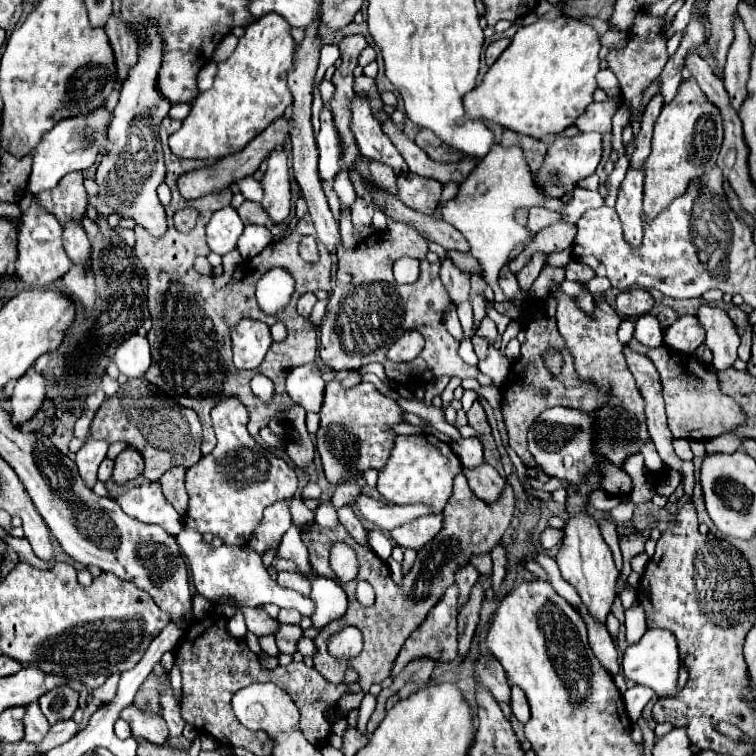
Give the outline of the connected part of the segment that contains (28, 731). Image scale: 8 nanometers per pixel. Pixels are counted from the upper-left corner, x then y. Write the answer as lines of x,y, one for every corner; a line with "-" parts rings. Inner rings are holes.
31,702
27,706
27,714
25,714
25,740
33,742
33,744
41,744
45,734
49,732
49,722
45,722
39,704

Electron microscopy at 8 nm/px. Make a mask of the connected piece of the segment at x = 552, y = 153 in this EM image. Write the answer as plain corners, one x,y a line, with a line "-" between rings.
581,132
573,138
555,138
547,150
543,168
535,174
537,186
541,186
541,190
551,196
561,198
563,194
571,192
579,180
591,176
597,170
601,154
603,154
603,136
597,132

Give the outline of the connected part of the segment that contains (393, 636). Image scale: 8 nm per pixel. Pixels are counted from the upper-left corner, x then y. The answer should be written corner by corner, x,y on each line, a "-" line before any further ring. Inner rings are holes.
458,474
454,479
453,496
443,510
441,532
429,544
425,544
419,550
417,560
415,560
413,568
409,570
409,574
405,574
405,580
403,580
401,586
397,586
391,580
387,564
373,554
371,546
369,544
365,544
365,546
357,544
357,540
345,530
343,524
337,524
335,528
321,528
319,524
311,524
305,530
301,530
301,540
305,542
305,546
309,550
309,564
311,564
313,574
321,574
325,578
331,576
329,550
331,550
331,544
337,542
337,540
343,540
349,546
353,546
357,556
359,556
359,576
353,582
345,584
345,594
349,598
347,614
341,616
339,620
329,622
319,632
319,636
315,638
317,652
313,656
313,668
333,684
341,684
347,668
353,668
359,676
357,682
363,688
363,692
369,692
369,688
373,684
381,684
389,676
391,664
397,658
397,654
399,654
401,646
405,644
405,640
409,638
409,634
413,630
417,630
417,626
421,626
421,622
427,618
429,610
441,600
441,594
455,582
455,578
453,578
455,570
459,566
465,566
471,554
491,552
491,548
501,540
503,532
507,530
507,526
511,522
513,508
515,508
515,498
513,498
513,490
511,490
509,484
507,484
507,488
501,496
501,502
497,502
495,506
487,506
471,491
464,474
-
359,580
367,580
375,588
375,604
373,606
365,608
355,598
355,586
357,586
-
343,626
357,626
363,634
365,646
363,646
363,652
357,658
335,660
327,652
329,636
339,632

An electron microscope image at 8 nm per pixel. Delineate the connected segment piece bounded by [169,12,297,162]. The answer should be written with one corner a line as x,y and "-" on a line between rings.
269,12
247,26
235,52
217,64
213,88
193,100
193,108
183,120
183,126
169,136
171,152
179,158
213,162
243,150
247,142
263,132
275,118
281,118
293,104
287,74
293,68
295,48
291,26
279,14

